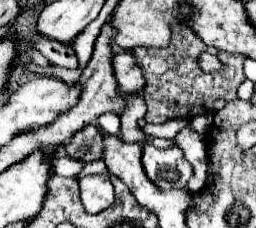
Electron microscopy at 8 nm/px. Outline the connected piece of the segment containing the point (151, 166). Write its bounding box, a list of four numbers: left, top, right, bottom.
[142,144,194,190]

